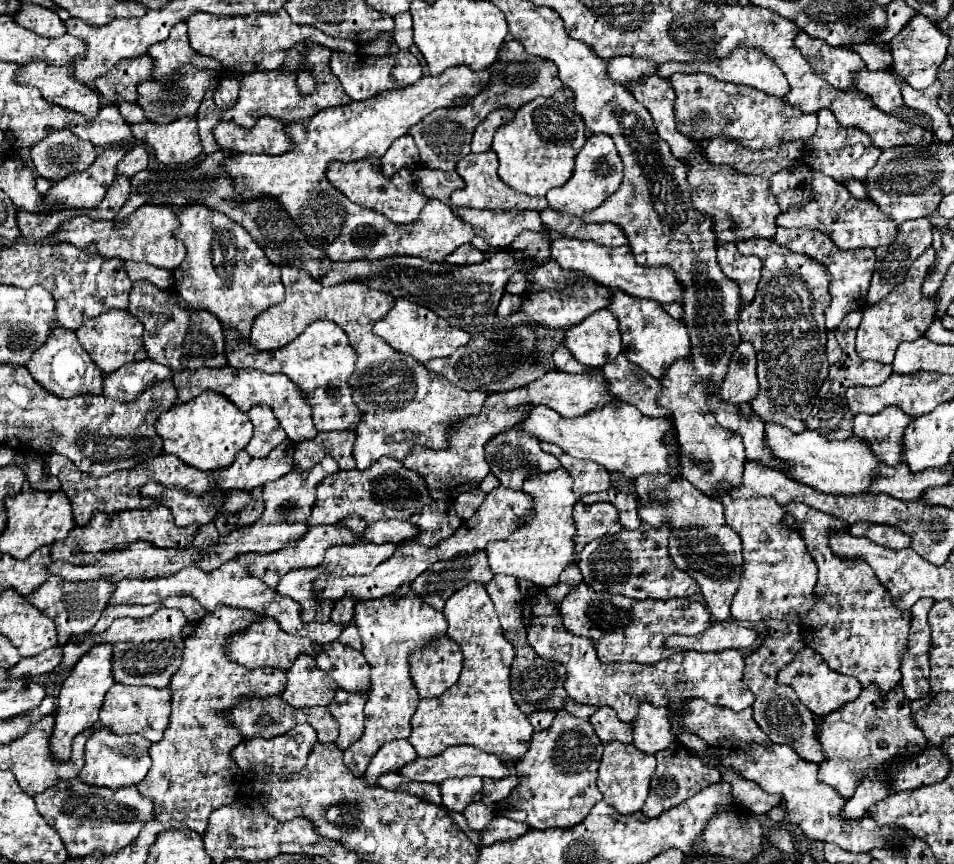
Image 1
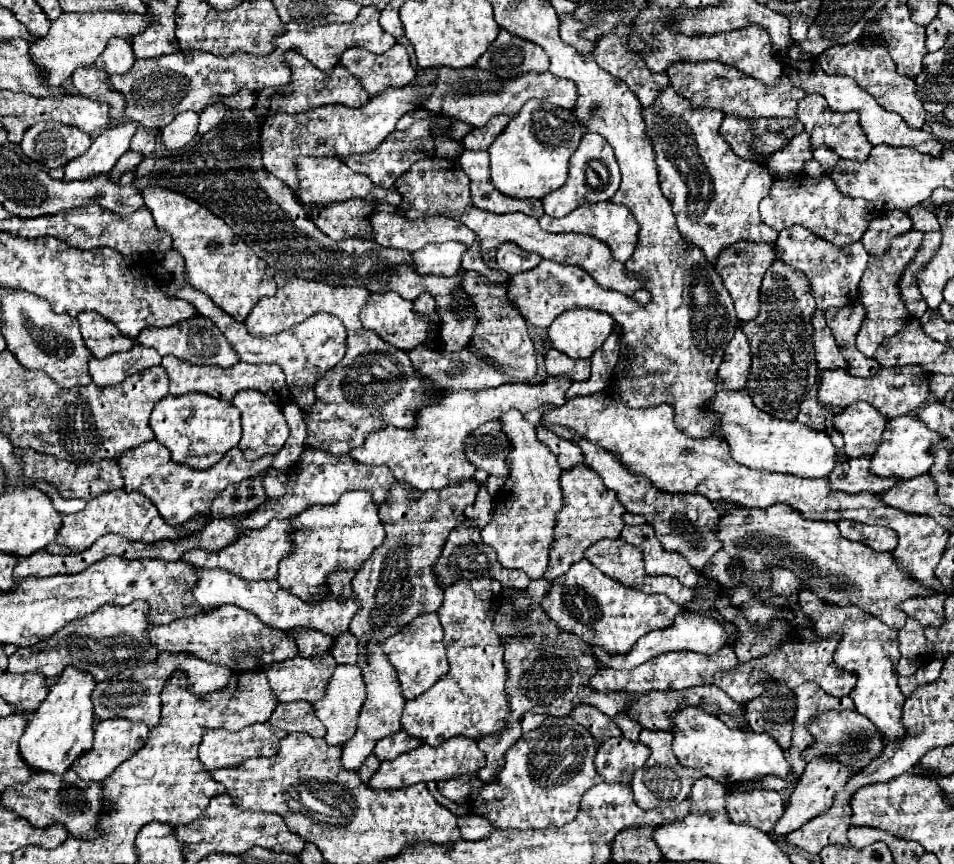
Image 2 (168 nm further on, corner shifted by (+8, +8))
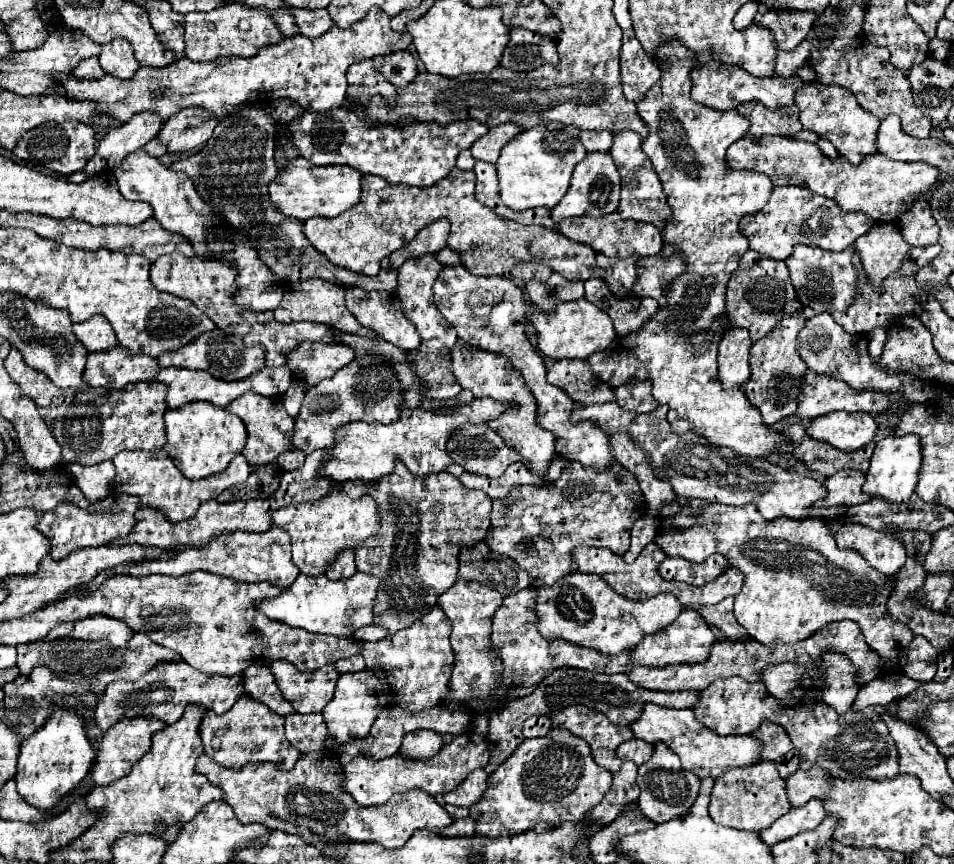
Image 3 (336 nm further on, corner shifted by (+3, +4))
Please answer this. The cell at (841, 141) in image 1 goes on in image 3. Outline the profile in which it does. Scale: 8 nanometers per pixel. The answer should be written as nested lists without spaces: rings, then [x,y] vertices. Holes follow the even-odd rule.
[[[805,82],[799,92],[795,92],[795,104],[801,110],[801,124],[807,130],[817,132],[821,138],[833,142],[839,156],[847,158],[851,164],[859,164],[865,156],[877,154],[877,130],[879,120],[871,116],[869,112],[863,112],[859,108],[855,96],[843,86],[823,86],[823,84],[811,84]]]

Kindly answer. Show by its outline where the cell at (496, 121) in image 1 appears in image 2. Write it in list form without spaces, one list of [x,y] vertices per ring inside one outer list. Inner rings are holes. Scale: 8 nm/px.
[[[496,114],[490,118],[490,122],[482,128],[474,128],[474,132],[468,132],[462,138],[462,144],[466,150],[488,150],[488,146],[494,142],[494,138],[502,132],[502,128],[508,124],[510,116]]]

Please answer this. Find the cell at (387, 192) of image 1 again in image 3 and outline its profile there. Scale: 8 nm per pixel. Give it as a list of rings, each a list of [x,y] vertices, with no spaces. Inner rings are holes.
[[[295,158],[285,168],[279,168],[279,174],[269,184],[269,200],[277,212],[283,212],[289,218],[297,218],[301,222],[313,216],[339,216],[347,208],[355,206],[361,196],[359,178],[363,174],[349,166],[315,166],[307,160]]]

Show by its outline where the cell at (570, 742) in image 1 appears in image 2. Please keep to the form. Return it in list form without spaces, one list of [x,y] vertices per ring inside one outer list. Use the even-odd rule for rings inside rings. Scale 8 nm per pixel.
[[[548,716],[536,730],[526,732],[518,738],[518,742],[506,752],[506,764],[498,772],[496,784],[484,784],[478,798],[472,804],[474,814],[486,816],[494,828],[560,828],[572,822],[578,814],[580,798],[586,790],[600,784],[602,776],[598,776],[594,768],[594,738],[592,734],[574,722],[572,716]]]

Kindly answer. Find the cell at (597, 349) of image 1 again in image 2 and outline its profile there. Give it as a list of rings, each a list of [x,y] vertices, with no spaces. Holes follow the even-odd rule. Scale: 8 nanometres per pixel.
[[[574,308],[560,314],[548,328],[554,348],[570,358],[590,358],[612,334],[614,318],[590,308]]]

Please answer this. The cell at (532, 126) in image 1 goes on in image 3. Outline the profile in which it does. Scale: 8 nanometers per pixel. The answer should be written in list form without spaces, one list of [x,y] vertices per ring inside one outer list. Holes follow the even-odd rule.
[[[547,122],[531,130],[523,130],[519,136],[515,136],[515,140],[511,140],[511,144],[505,144],[497,160],[503,204],[519,212],[537,206],[557,206],[569,190],[573,168],[587,156],[587,150],[583,144],[579,144],[579,132],[581,130],[575,126],[551,126]]]

